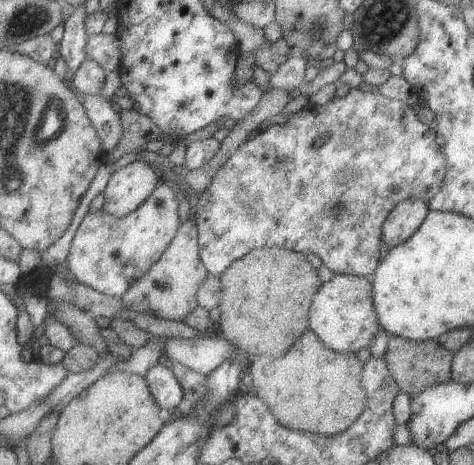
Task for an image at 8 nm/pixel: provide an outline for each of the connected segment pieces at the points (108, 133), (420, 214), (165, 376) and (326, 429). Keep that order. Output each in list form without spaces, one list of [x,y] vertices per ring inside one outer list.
[[[86,95],[82,96],[83,106],[87,108],[87,114],[96,125],[99,138],[103,142],[105,152],[115,152],[121,140],[123,140],[124,128],[120,111],[113,111],[110,98]]]
[[[408,198],[401,202],[383,226],[383,242],[388,248],[395,248],[415,236],[432,210],[430,202],[419,198]]]
[[[163,360],[151,367],[144,377],[164,413],[173,410],[185,399],[183,385]]]
[[[311,328],[298,338],[285,356],[261,355],[252,359],[249,367],[253,380],[252,390],[265,400],[279,422],[291,430],[335,436],[349,430],[367,408],[367,390],[363,386],[365,364],[357,354],[340,353],[328,347]]]

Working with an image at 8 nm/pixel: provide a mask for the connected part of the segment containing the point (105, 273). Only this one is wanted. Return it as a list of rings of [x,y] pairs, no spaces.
[[[162,180],[154,193],[125,218],[111,216],[104,208],[85,214],[67,255],[73,278],[109,296],[122,297],[161,260],[179,234],[182,222],[177,198],[181,196],[168,180]]]

